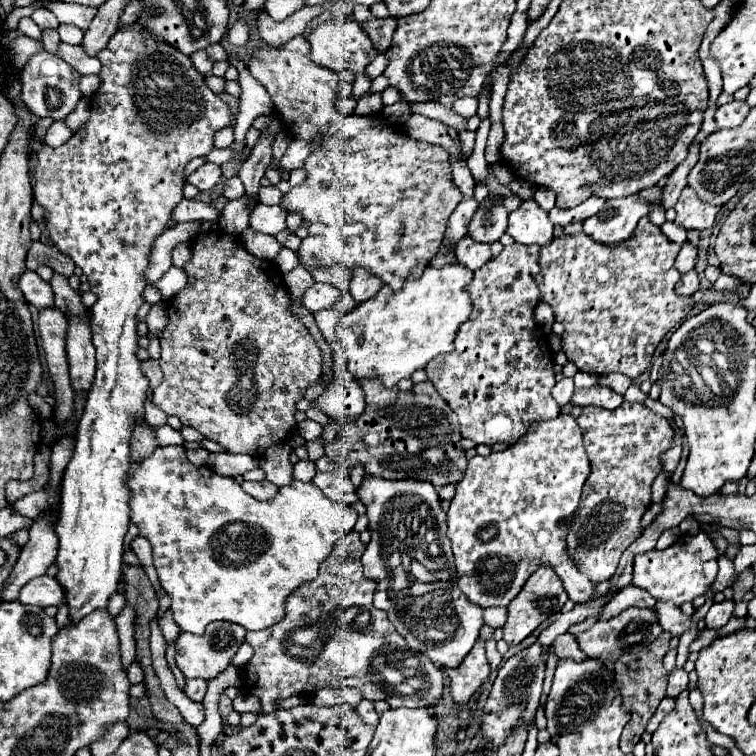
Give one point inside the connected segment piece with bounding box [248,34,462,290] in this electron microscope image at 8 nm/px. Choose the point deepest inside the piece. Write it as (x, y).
(391, 196)

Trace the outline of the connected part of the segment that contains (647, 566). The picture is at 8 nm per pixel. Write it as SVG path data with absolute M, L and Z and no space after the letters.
M698 532L696 536L680 536L678 542L664 550L650 550L634 558L634 578L632 584L648 590L656 600L674 602L676 606L692 602L696 596L702 596L708 586L718 576L718 558L720 550L714 546L714 540L708 532Z

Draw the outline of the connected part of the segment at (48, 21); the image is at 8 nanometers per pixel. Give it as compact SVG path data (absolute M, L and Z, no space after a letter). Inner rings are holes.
M38 8L34 14L32 14L32 20L44 30L44 28L58 28L58 20L56 16L48 10L48 8Z

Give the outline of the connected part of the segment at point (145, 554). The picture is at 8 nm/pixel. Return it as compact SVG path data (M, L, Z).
M138 536L138 538L134 538L132 540L132 544L130 544L130 548L132 548L132 552L140 558L140 562L142 562L142 568L144 568L144 572L148 574L148 578L150 578L150 582L152 582L152 586L156 588L156 592L162 588L160 584L158 584L158 576L156 576L156 568L154 568L154 562L152 562L152 548L150 548L150 542L146 540L146 538L142 538L142 536Z

